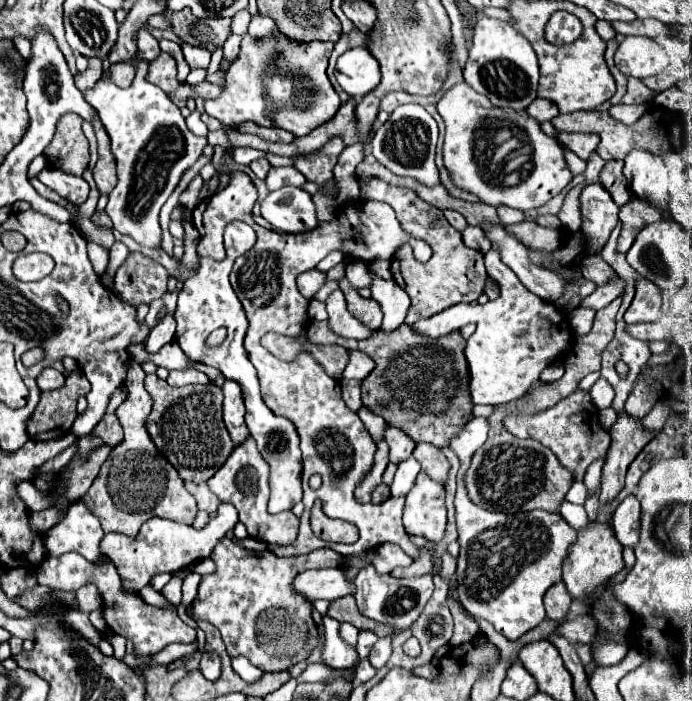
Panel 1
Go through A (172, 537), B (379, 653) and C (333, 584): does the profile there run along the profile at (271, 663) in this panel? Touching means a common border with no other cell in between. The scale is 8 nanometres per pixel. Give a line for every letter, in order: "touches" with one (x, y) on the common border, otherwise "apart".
A: touches (217, 542)
B: apart
C: touches (315, 569)

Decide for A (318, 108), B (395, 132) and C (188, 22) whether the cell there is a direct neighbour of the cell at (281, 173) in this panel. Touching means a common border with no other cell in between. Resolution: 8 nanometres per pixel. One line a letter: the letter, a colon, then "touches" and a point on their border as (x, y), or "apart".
A: apart
B: apart
C: apart

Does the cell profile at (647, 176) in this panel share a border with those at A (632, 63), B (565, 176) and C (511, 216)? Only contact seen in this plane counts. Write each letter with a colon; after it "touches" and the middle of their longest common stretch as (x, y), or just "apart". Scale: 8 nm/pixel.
A: apart
B: apart
C: apart

